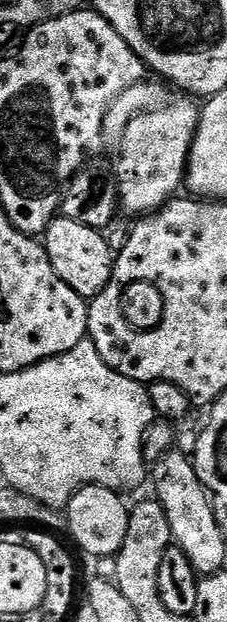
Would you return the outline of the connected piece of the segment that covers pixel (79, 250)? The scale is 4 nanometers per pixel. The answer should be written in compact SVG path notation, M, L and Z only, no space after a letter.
M63 215L53 218L53 222L43 234L43 244L59 279L71 287L80 297L92 299L107 287L113 278L113 262L115 249L109 246L106 234L100 229L83 227L83 223L75 223L75 219L67 219Z

